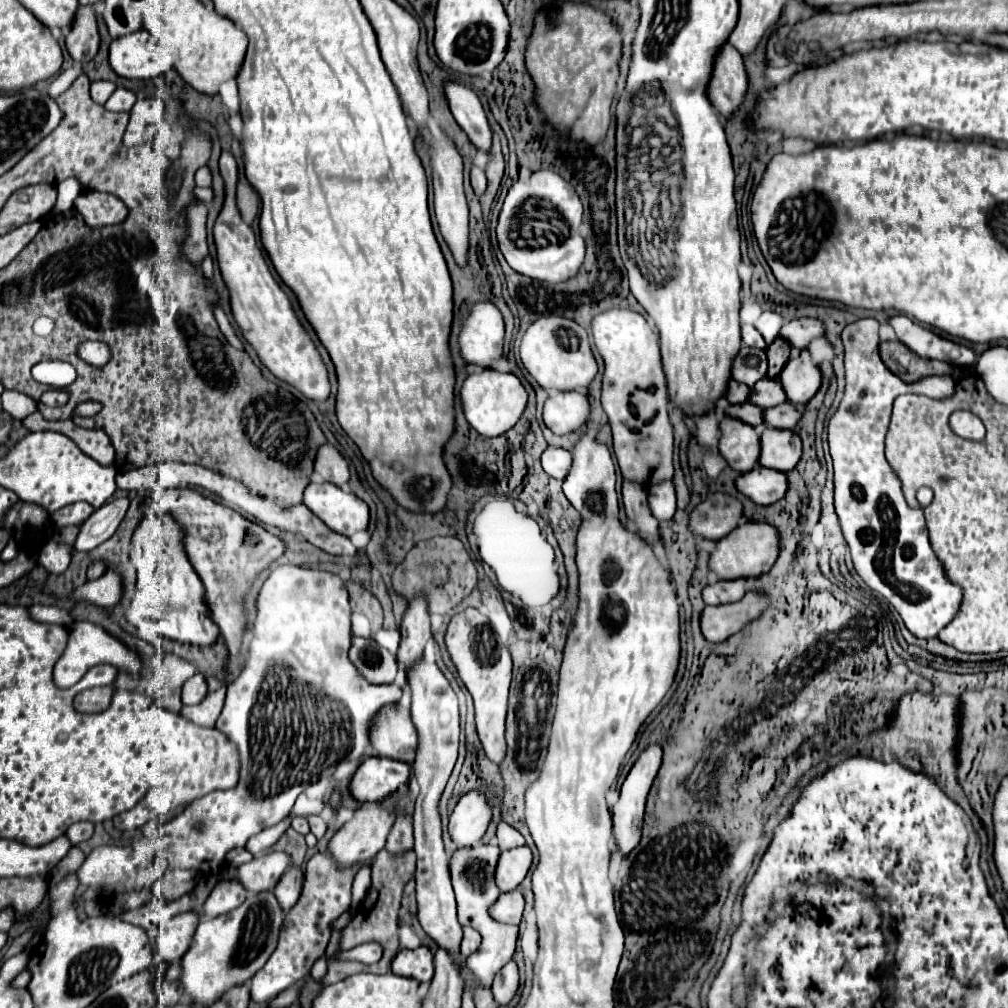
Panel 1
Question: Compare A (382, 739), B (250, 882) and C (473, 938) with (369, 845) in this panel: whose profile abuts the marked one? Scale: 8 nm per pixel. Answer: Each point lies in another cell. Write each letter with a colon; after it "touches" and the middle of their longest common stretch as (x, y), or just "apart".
A: apart
B: apart
C: apart

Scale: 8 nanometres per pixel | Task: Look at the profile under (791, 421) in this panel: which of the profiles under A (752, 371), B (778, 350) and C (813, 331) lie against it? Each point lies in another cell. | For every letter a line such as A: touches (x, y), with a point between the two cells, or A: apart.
A: apart
B: apart
C: apart

